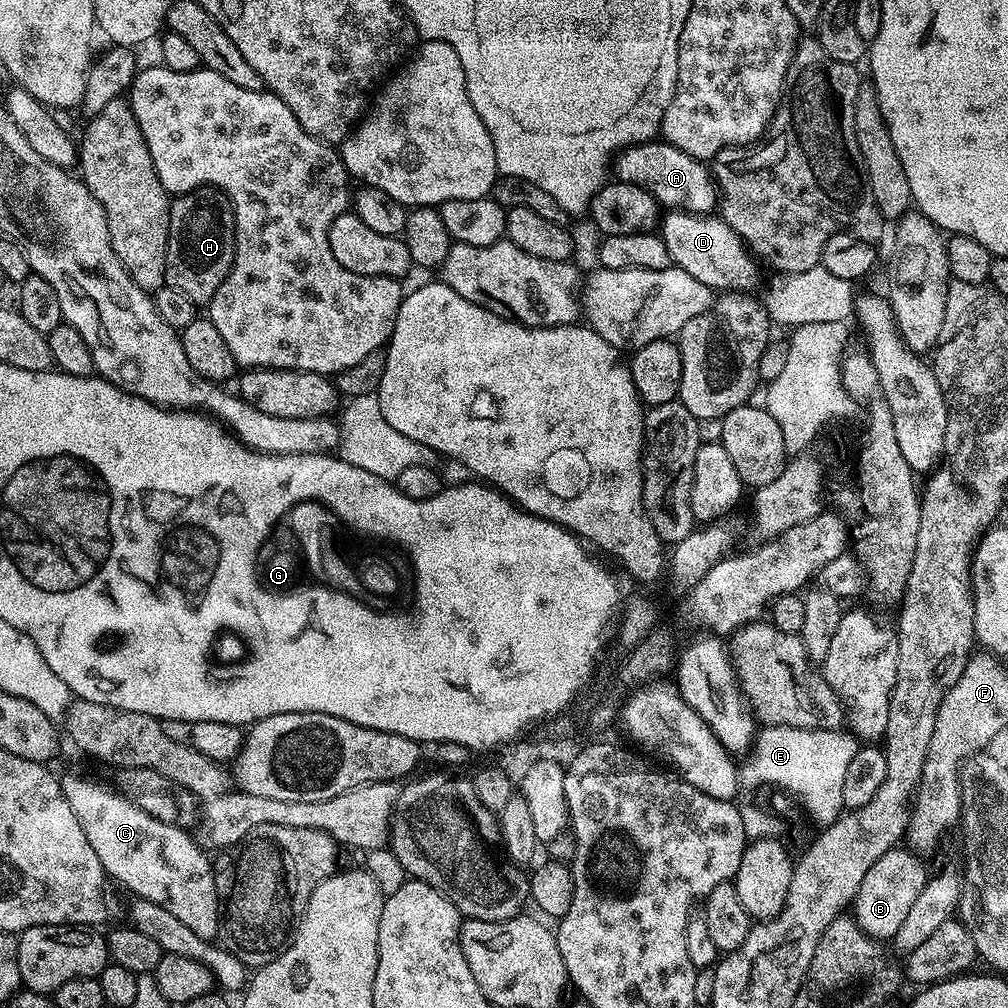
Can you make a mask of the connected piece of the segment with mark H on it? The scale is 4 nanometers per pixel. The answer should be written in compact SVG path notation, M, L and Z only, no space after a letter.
M215 186L181 191L171 205L164 283L182 290L197 306L207 305L227 278L236 257L236 209L227 192Z

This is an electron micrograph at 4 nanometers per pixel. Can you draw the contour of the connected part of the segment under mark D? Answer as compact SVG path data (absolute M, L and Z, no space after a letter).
M672 210L663 217L658 234L666 242L666 250L670 250L673 265L686 270L703 286L721 293L745 294L759 286L761 261L753 255L744 239L719 215Z

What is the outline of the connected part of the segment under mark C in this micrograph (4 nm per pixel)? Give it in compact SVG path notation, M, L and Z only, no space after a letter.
M65 775L62 783L66 802L70 802L70 810L74 810L74 818L78 818L78 826L82 826L105 873L111 879L113 876L122 887L129 888L133 897L160 904L194 934L198 934L199 938L215 941L220 931L221 915L220 903L216 897L216 872L214 864L212 868L208 861L209 853L193 837L192 841L183 827L163 824L138 806L132 805L119 791L107 792L102 785L95 784L92 780L79 780L76 776Z

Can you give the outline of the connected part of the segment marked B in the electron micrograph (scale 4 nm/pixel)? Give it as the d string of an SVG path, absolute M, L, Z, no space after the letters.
M897 846L886 850L886 854L882 854L874 866L870 866L866 878L862 878L862 886L858 886L854 901L854 919L857 927L869 938L877 942L888 942L894 934L898 934L898 926L902 926L906 914L910 914L914 898L918 898L930 879L930 873L919 860L907 847Z

